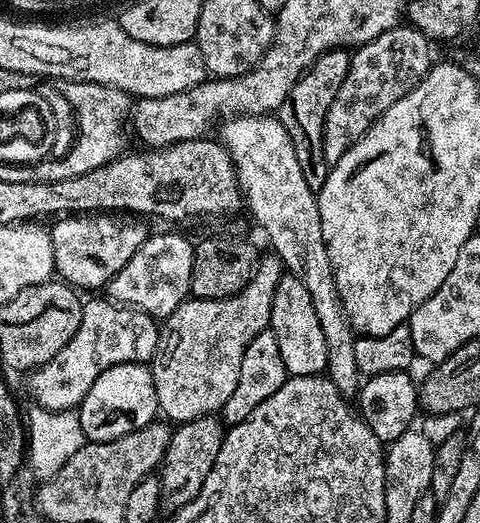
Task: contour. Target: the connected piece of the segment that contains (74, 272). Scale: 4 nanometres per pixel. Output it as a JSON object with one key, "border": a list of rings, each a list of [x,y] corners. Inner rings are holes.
{"border":[[[88,213],[59,217],[50,224],[53,241],[55,269],[60,280],[66,281],[76,289],[83,287],[106,288],[111,278],[141,249],[147,240],[149,228],[146,222],[135,217],[120,217],[115,213]]]}

